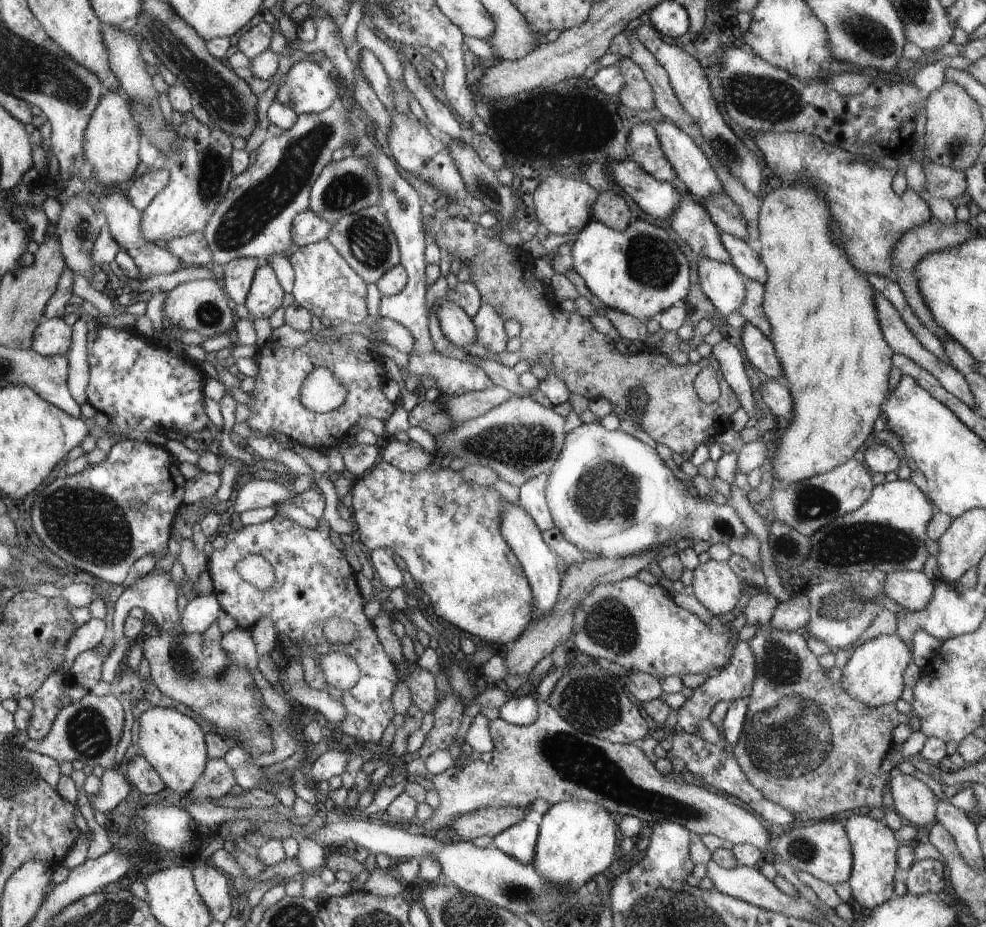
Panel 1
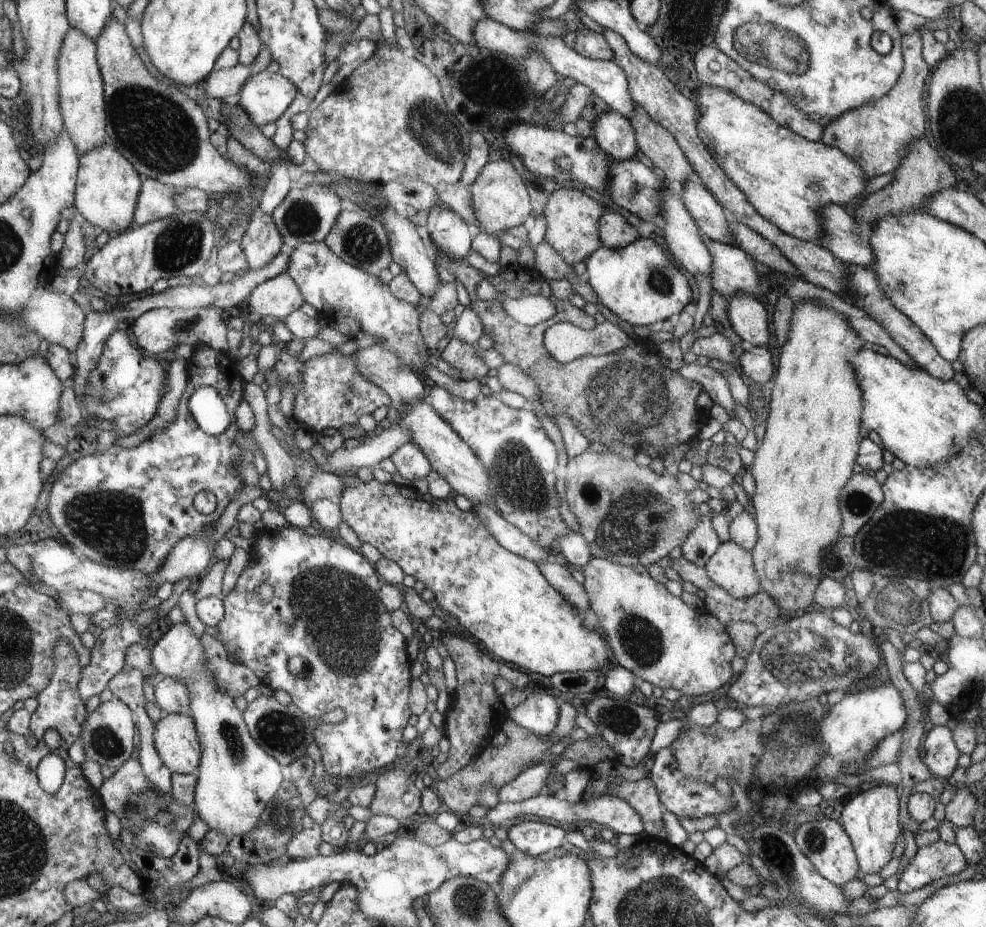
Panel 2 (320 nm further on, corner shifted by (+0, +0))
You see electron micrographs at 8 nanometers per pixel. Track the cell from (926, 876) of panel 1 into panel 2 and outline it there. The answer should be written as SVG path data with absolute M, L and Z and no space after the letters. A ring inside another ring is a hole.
M938 839L931 845L917 849L899 876L897 889L901 894L912 892L930 884L932 880L957 874L967 866L967 860L956 843Z

